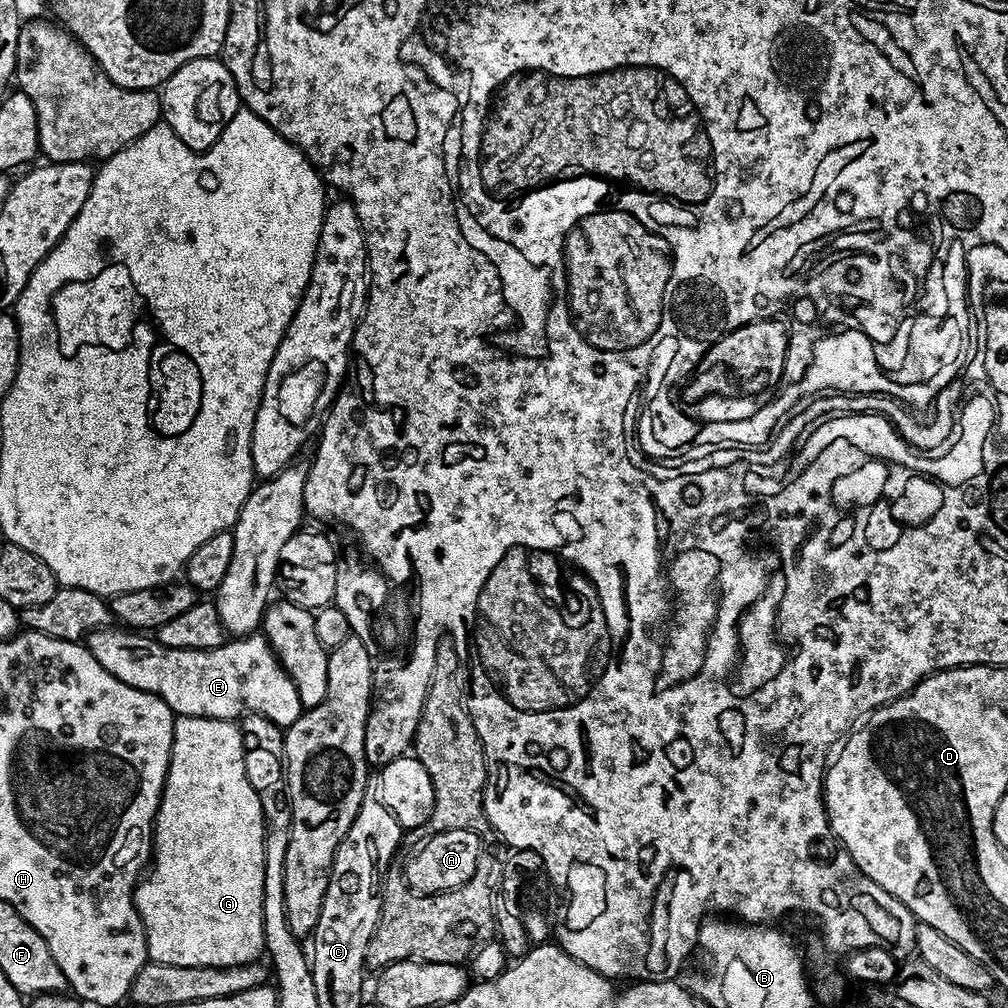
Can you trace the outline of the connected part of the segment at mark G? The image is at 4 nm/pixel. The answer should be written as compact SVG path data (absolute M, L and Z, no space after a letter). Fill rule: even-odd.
M176 716L176 725L172 731L172 739L174 747L172 750L172 760L168 763L168 776L164 780L165 792L160 796L160 809L156 812L156 823L154 825L154 851L151 858L150 867L147 869L146 875L137 883L136 886L136 909L140 915L140 921L144 927L145 944L148 947L148 958L153 964L169 964L170 966L218 966L225 968L226 966L234 966L235 964L245 963L246 958L256 958L265 951L263 940L262 926L262 870L264 869L264 815L262 814L262 802L260 795L254 790L254 786L250 786L250 782L246 778L246 766L244 765L244 743L240 737L239 727L233 721L221 720L219 722L206 722L203 716Z

